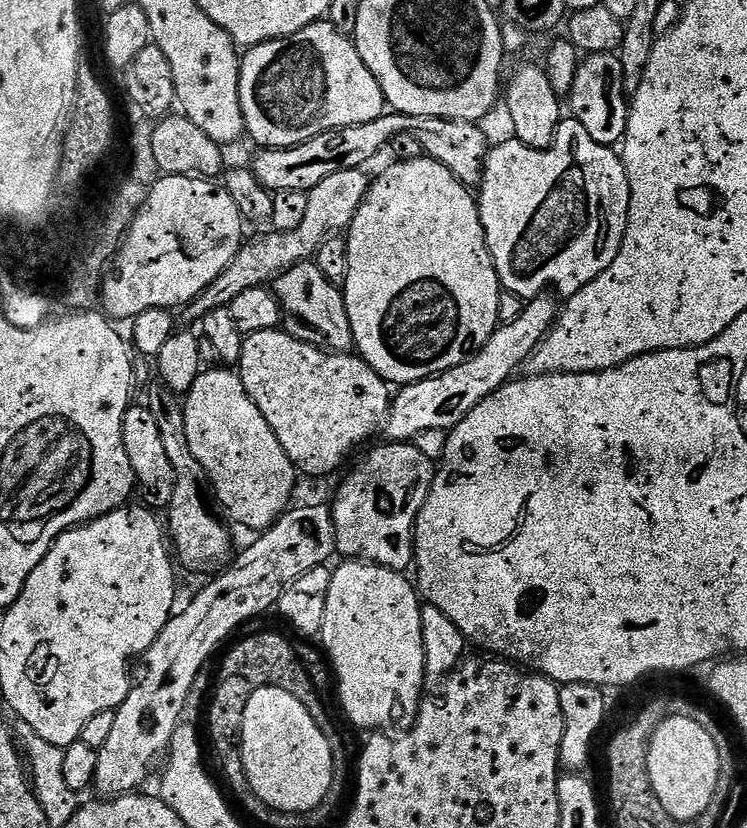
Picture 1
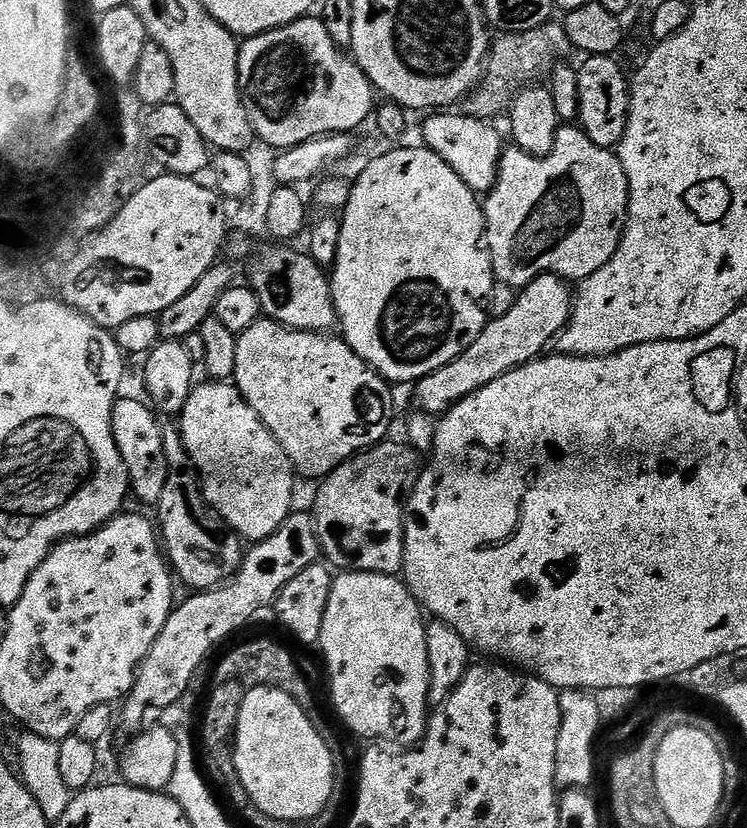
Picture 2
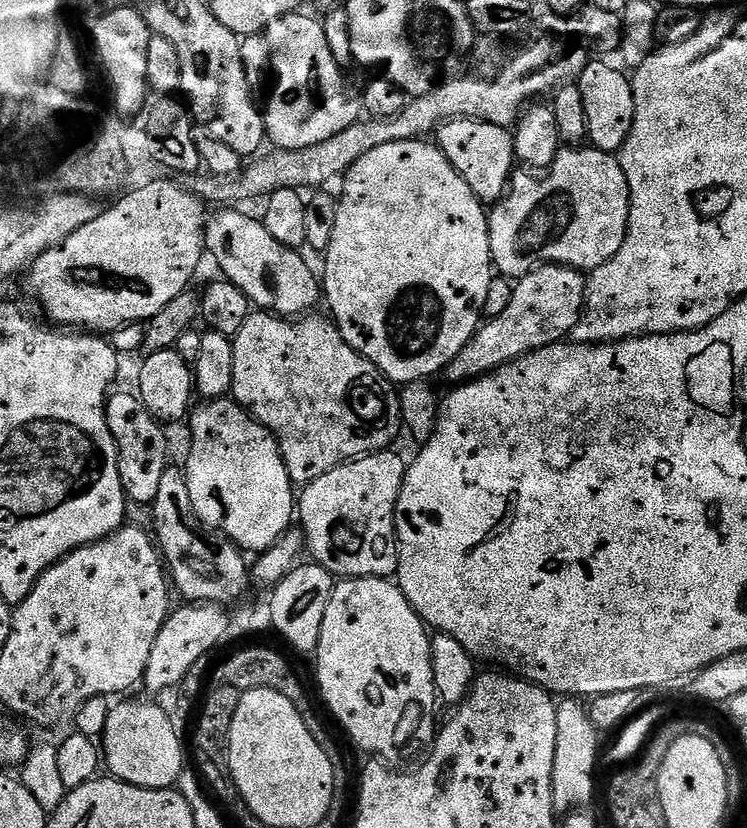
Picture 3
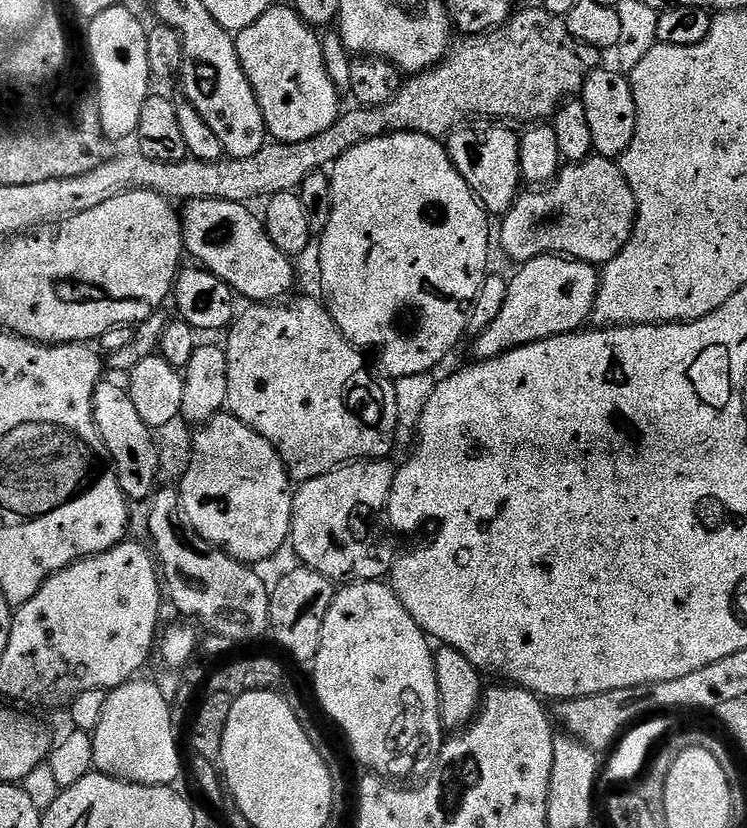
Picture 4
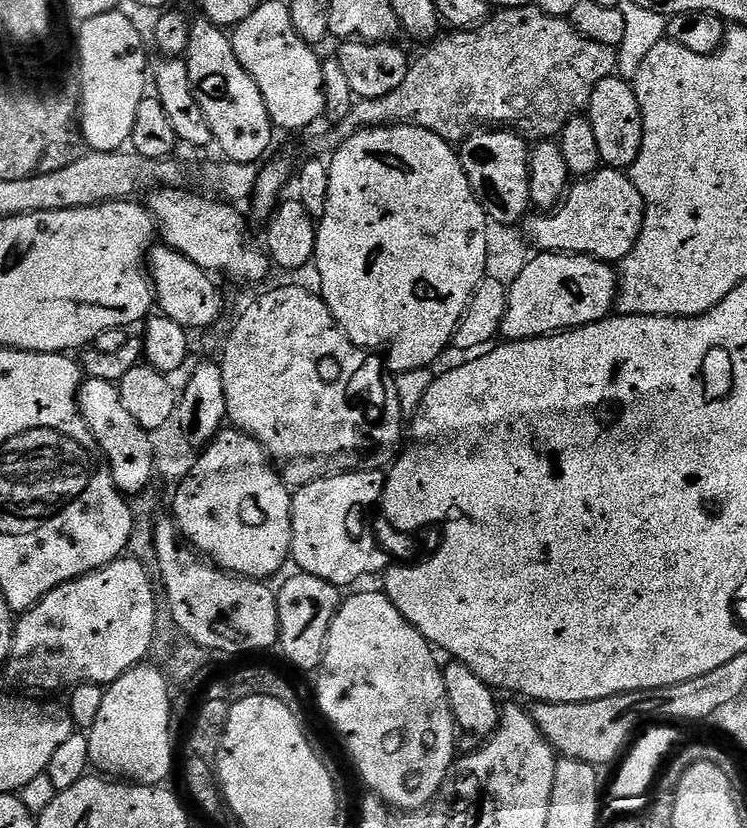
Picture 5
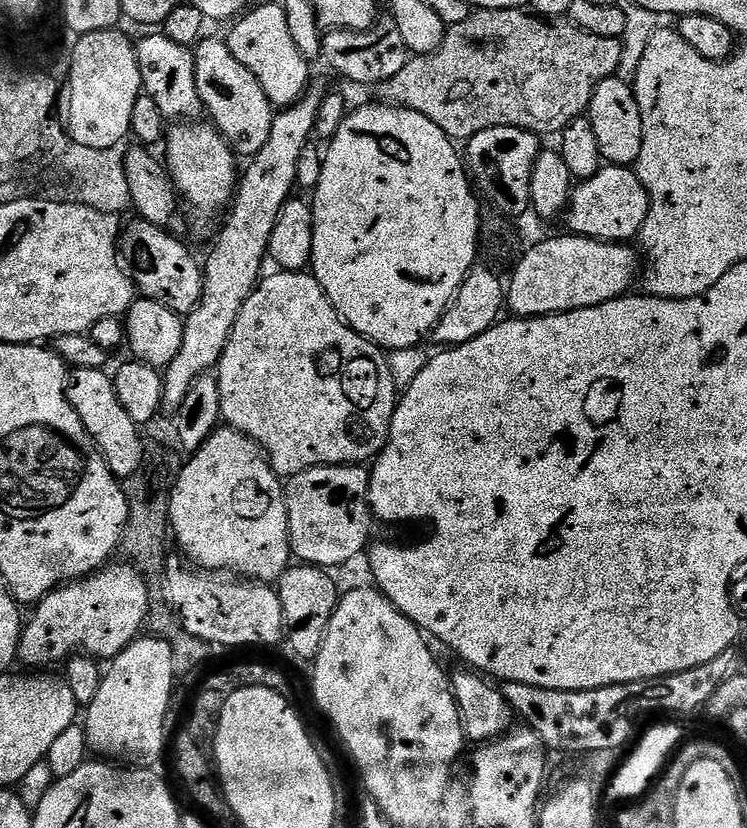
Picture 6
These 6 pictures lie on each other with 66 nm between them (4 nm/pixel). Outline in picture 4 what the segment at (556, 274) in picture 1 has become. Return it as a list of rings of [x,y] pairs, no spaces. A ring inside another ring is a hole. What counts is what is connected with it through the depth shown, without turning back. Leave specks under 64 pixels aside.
[[[593,154],[586,160],[569,163],[543,190],[528,191],[517,196],[512,209],[502,217],[500,232],[498,228],[498,244],[515,262],[539,256],[566,256],[603,266],[624,249],[636,225],[634,194],[619,163],[605,156]]]

